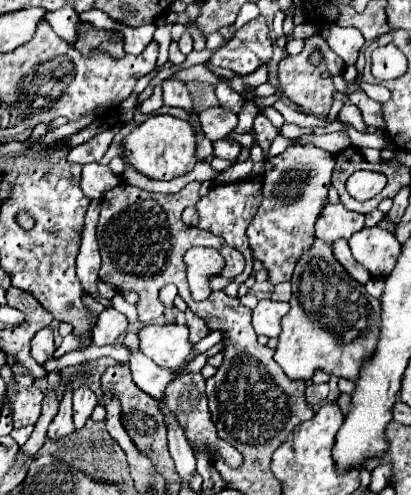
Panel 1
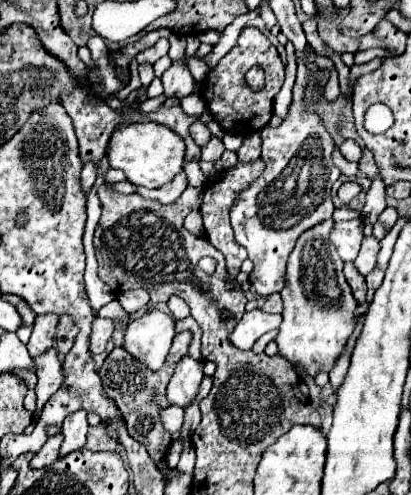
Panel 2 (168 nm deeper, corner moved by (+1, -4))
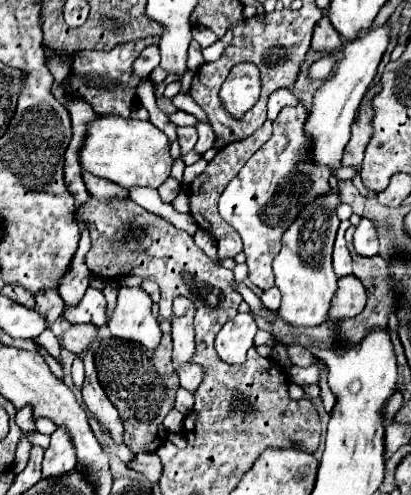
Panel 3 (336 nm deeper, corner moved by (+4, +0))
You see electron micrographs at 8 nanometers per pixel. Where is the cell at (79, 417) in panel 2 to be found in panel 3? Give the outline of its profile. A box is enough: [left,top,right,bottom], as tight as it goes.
[42,428,76,478]

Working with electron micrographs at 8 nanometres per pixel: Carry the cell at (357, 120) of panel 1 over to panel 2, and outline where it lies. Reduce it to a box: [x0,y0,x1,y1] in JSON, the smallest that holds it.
[340,139,363,162]

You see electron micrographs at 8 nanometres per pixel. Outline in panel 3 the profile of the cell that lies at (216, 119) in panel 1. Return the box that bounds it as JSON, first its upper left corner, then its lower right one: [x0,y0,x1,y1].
[178,126,198,154]

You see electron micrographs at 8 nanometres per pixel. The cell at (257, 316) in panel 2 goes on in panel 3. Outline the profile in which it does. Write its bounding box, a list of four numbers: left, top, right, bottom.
[216,314,258,364]

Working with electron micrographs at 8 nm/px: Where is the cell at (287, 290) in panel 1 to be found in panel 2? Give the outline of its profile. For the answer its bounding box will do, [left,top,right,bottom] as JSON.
[261,294,283,312]

